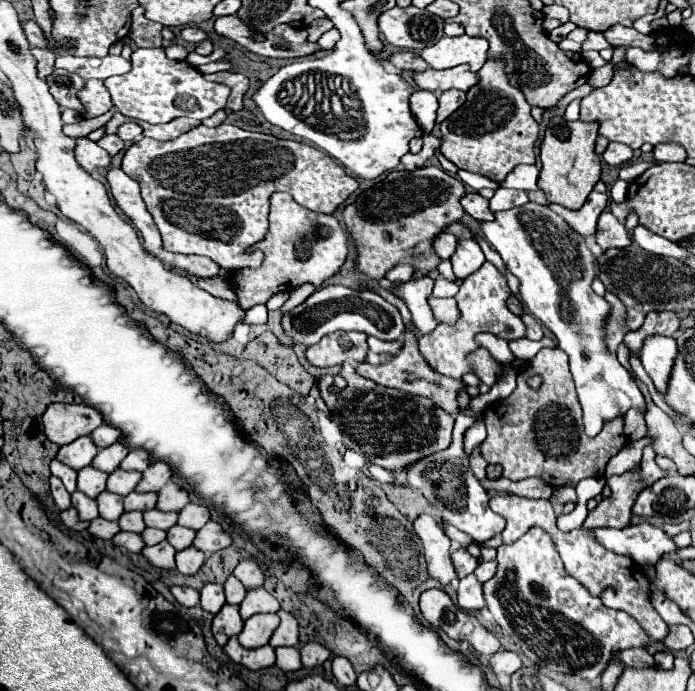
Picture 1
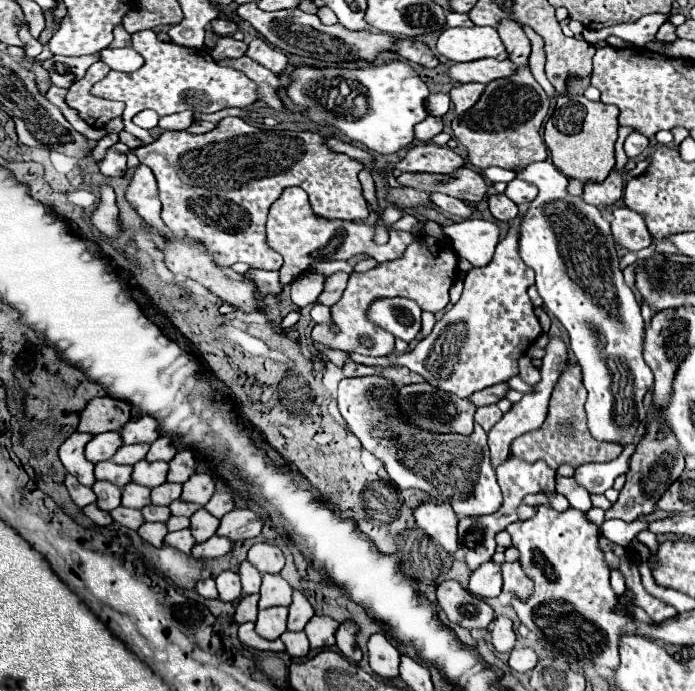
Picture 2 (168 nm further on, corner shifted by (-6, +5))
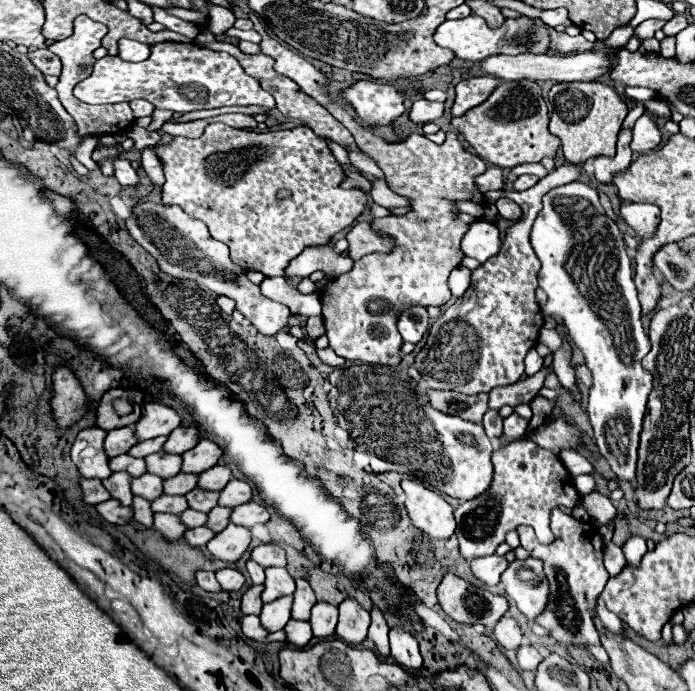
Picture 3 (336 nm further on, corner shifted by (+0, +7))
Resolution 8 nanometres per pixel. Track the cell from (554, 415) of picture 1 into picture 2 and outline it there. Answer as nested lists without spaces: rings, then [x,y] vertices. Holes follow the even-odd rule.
[[[570,362],[566,366],[566,370],[562,372],[558,384],[554,386],[554,392],[550,398],[550,410],[548,410],[548,416],[546,416],[542,428],[516,438],[510,446],[510,452],[528,462],[546,460],[548,466],[554,470],[558,470],[562,464],[580,466],[580,464],[590,464],[590,462],[610,462],[610,460],[618,458],[620,452],[624,450],[622,446],[598,442],[592,438],[592,434],[586,426],[584,402],[586,402],[586,390],[582,384],[582,370],[580,370],[580,366]]]

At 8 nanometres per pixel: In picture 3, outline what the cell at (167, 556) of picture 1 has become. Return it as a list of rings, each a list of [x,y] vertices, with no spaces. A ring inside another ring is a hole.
[[[200,526],[200,528],[192,528],[192,530],[186,530],[184,532],[184,540],[190,544],[190,546],[196,546],[196,548],[202,548],[210,538],[214,536],[214,532],[210,532],[210,528],[206,526]]]

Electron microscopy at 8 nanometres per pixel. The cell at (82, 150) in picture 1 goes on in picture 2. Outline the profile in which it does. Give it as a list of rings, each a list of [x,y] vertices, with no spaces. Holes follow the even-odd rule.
[[[118,142],[112,148],[108,148],[106,158],[98,164],[100,166],[100,172],[104,176],[116,176],[116,178],[122,178],[124,176],[124,172],[126,172],[126,156],[124,156],[124,150],[128,150],[128,146],[124,146],[122,142]]]

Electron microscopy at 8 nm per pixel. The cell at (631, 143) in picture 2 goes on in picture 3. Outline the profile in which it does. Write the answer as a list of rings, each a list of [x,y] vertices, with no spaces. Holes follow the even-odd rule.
[[[642,114],[632,128],[630,148],[634,152],[648,152],[660,144],[660,130],[650,114]]]

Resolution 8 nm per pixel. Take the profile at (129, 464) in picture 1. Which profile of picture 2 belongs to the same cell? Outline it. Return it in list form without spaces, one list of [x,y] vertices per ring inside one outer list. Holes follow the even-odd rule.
[[[162,436],[150,446],[150,452],[146,454],[146,460],[150,460],[150,462],[154,462],[154,460],[170,462],[176,456],[176,452],[178,452],[178,446],[172,442],[172,438]]]

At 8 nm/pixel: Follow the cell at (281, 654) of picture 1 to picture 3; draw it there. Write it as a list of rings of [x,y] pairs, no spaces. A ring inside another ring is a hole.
[[[290,620],[286,626],[284,626],[284,632],[286,632],[286,642],[296,646],[296,648],[304,648],[312,636],[310,636],[310,624],[308,622],[300,622],[300,620]]]

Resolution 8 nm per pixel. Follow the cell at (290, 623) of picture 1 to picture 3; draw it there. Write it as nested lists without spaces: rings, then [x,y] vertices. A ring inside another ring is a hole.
[[[298,578],[296,592],[294,592],[294,604],[292,604],[292,618],[294,620],[308,620],[314,604],[316,604],[316,598],[314,598],[310,584],[306,580]]]

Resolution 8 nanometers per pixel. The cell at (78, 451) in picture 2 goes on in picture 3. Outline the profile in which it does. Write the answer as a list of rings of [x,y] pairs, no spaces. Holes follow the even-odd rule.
[[[84,428],[76,434],[72,448],[70,448],[70,458],[78,466],[80,476],[84,478],[108,478],[112,472],[106,468],[106,454],[102,448],[106,432],[100,428]]]

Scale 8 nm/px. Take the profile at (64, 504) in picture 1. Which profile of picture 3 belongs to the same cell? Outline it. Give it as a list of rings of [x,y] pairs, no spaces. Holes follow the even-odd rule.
[[[80,480],[78,482],[80,488],[82,488],[82,498],[86,504],[100,504],[104,500],[110,498],[110,494],[106,492],[106,488],[102,488],[102,482],[100,480]]]

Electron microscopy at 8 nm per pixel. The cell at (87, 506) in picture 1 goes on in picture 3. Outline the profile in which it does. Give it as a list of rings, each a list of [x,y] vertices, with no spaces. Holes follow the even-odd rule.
[[[126,472],[120,474],[112,474],[106,480],[102,480],[104,488],[110,492],[110,496],[114,500],[118,500],[120,504],[130,504],[132,500],[132,492],[130,492],[130,476],[126,476]]]

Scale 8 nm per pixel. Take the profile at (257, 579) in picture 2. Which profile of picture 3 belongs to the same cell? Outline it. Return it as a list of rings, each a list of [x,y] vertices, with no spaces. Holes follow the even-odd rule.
[[[248,560],[246,570],[248,570],[252,584],[262,584],[262,580],[264,580],[264,568],[262,566],[258,566],[254,560]]]

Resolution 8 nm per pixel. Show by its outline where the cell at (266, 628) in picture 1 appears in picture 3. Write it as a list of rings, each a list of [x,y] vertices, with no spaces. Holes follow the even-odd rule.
[[[284,596],[284,598],[278,598],[270,604],[264,604],[262,614],[260,614],[262,626],[268,632],[282,630],[290,620],[290,608],[292,608],[292,596]]]

